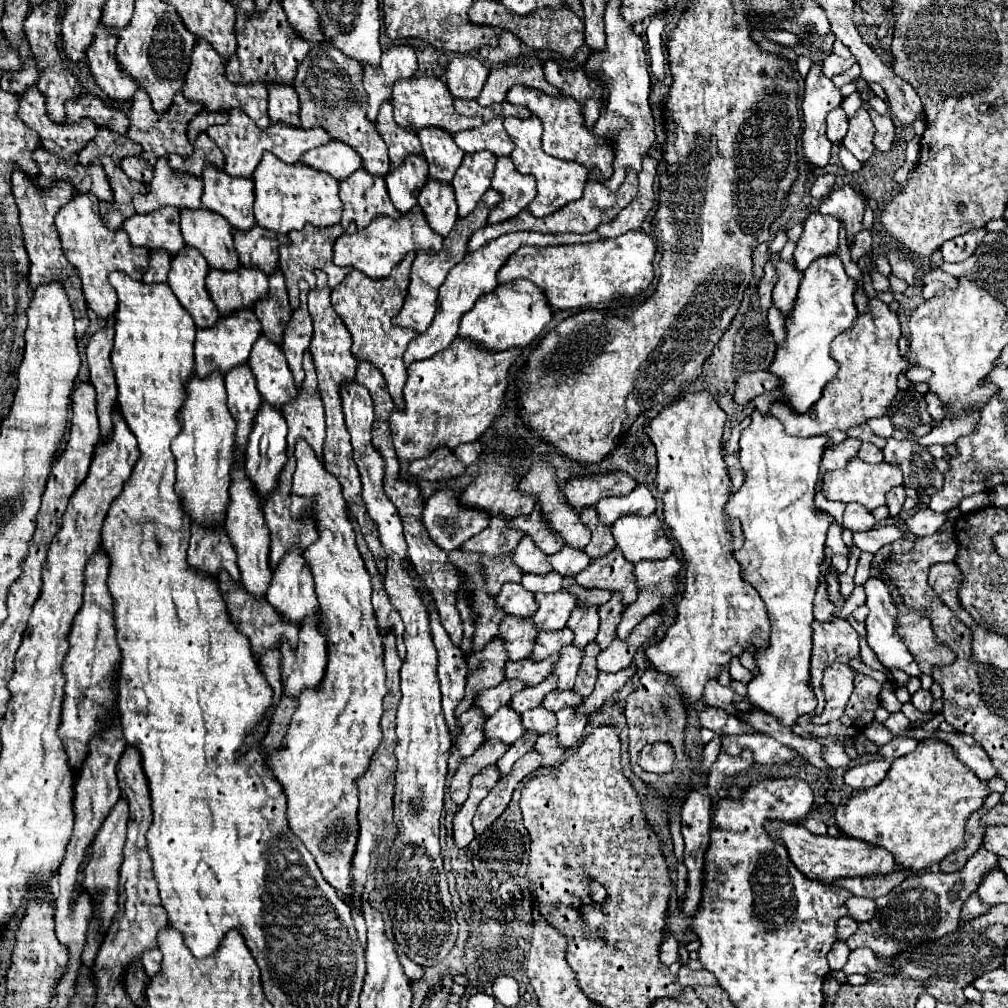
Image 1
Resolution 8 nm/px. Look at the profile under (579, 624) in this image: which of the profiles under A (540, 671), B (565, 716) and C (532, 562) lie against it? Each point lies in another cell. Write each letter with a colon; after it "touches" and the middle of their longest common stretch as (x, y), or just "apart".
A: apart
B: apart
C: apart

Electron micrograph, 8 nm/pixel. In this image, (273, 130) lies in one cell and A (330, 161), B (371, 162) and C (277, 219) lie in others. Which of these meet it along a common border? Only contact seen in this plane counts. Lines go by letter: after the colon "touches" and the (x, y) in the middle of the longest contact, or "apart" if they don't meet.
A: touches (313, 147)
B: touches (319, 125)
C: touches (276, 156)

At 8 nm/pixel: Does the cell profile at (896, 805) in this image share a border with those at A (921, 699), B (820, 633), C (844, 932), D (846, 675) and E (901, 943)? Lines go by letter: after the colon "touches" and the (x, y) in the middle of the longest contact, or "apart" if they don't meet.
A: apart
B: apart
C: apart
D: apart
E: touches (924, 870)

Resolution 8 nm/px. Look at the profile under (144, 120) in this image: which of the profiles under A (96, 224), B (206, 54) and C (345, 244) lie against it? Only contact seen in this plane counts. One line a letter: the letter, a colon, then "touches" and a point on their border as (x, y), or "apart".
A: apart
B: touches (193, 101)
C: apart

